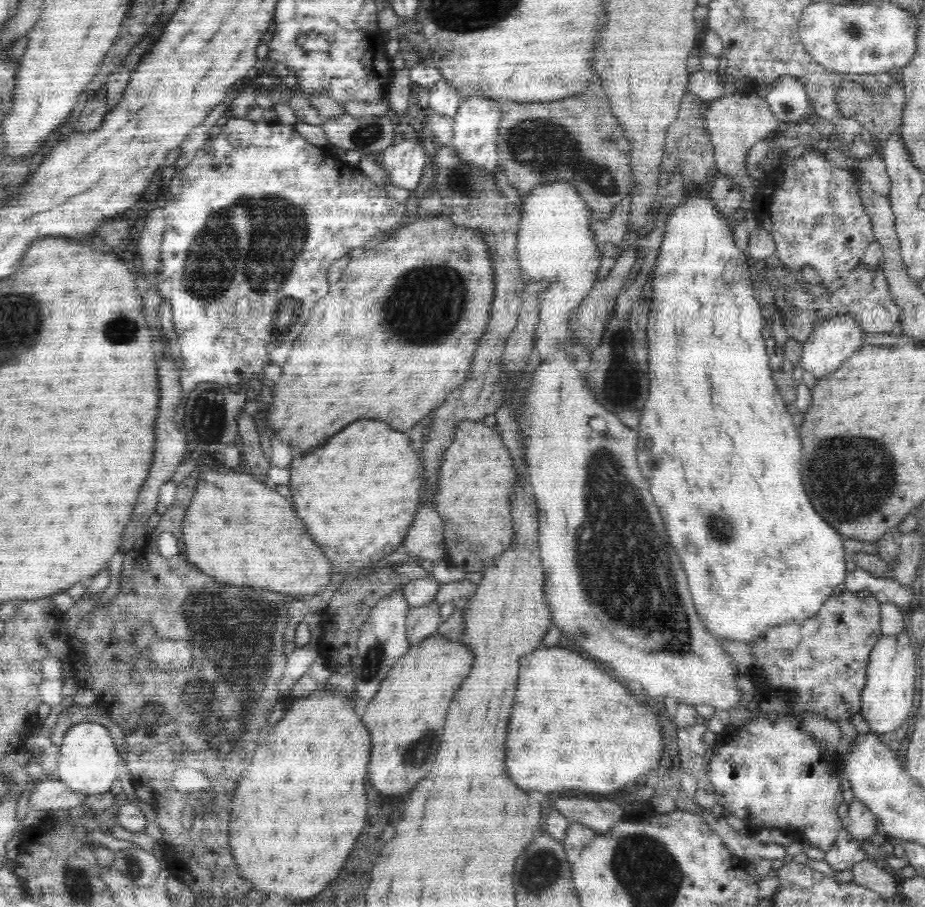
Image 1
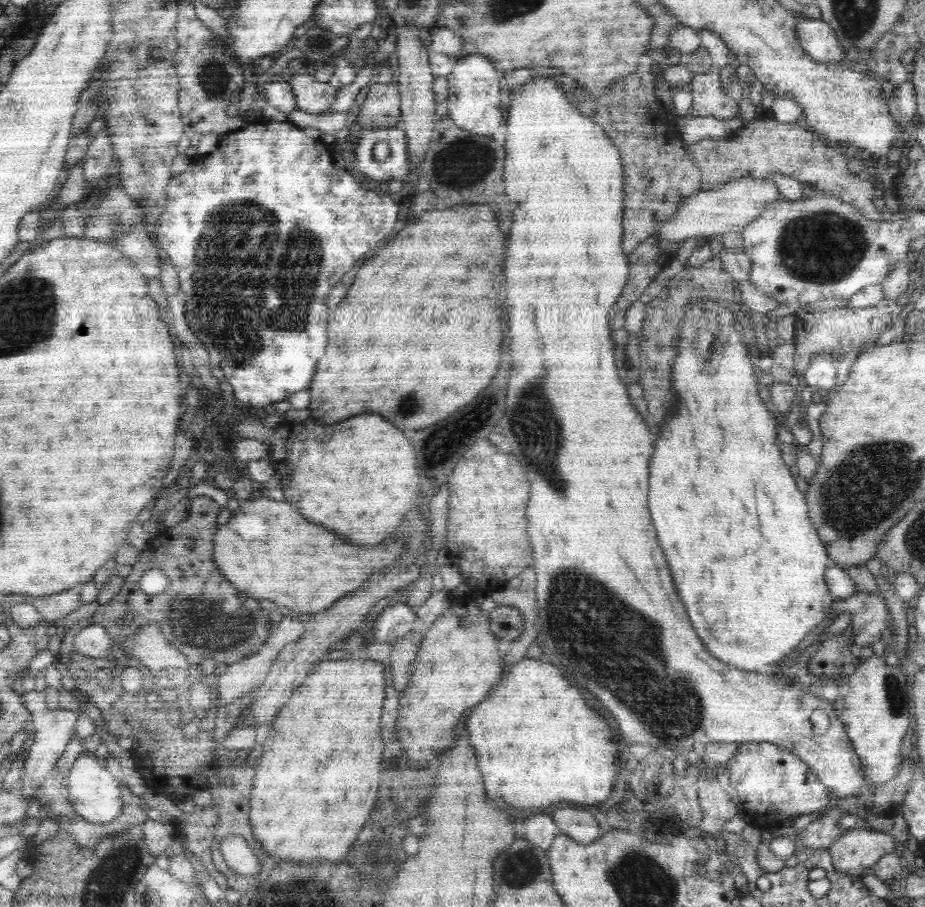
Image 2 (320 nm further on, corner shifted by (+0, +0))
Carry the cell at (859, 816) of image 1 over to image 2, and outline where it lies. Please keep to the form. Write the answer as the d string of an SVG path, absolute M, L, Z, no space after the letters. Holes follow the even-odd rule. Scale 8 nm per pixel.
M856 827L844 831L842 836L828 848L828 851L831 854L831 861L835 870L844 874L863 877L866 874L864 869L874 866L885 854L899 853L900 848L896 845L896 841L891 835L870 828L863 829Z

